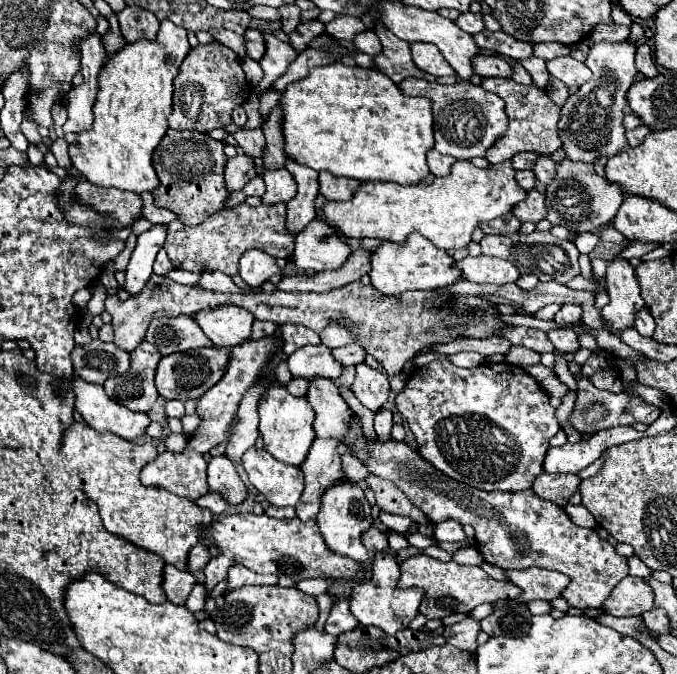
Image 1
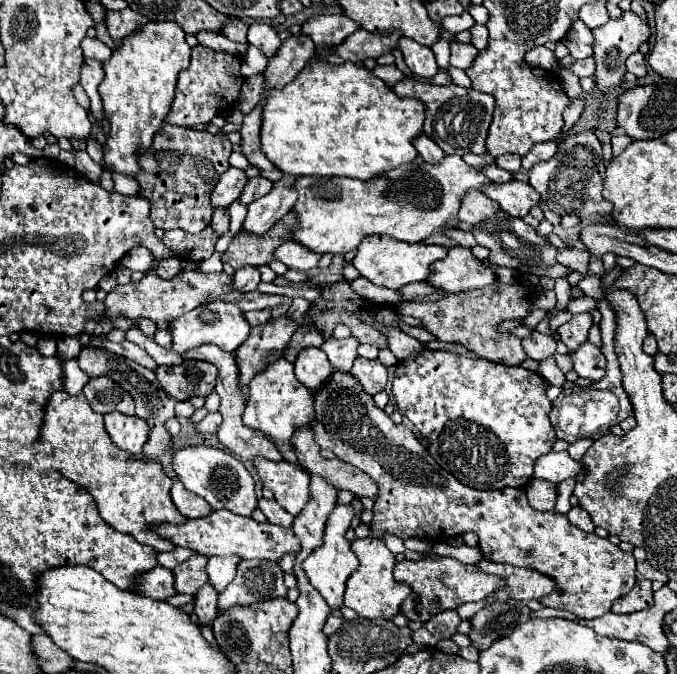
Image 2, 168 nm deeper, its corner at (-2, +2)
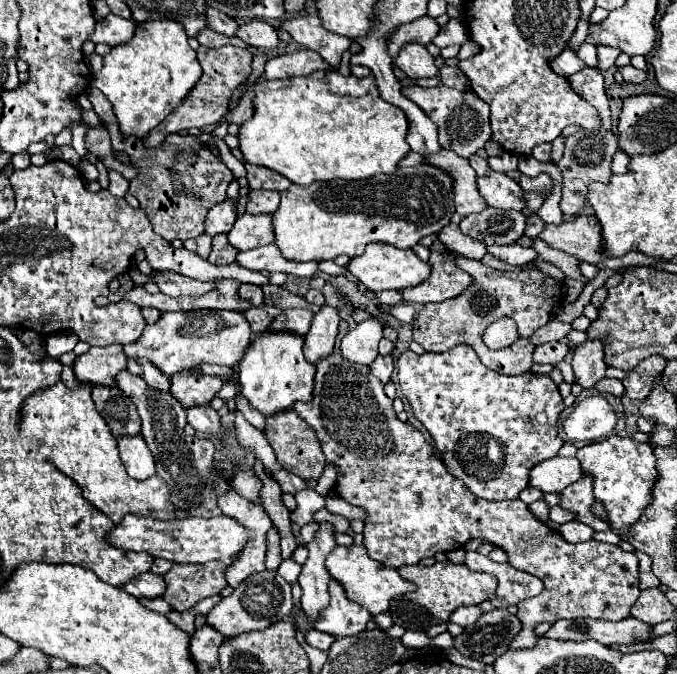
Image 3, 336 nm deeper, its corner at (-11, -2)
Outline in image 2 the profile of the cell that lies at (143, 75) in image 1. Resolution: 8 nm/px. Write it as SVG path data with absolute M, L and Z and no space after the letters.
M152 21L142 31L126 37L112 57L104 63L104 79L98 87L104 117L110 121L110 133L104 151L104 167L110 173L134 177L138 173L138 153L144 153L154 133L164 125L174 101L178 73L190 65L190 47L184 41L184 29L172 21Z

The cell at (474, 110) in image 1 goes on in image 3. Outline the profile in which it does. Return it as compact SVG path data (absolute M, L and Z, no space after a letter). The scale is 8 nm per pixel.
M409 85L401 89L407 99L417 103L423 113L439 127L439 143L443 149L451 149L461 157L471 157L477 153L489 139L491 139L491 127L489 127L489 107L483 99L479 99L473 91L457 91L451 87L433 87L425 89L419 85Z

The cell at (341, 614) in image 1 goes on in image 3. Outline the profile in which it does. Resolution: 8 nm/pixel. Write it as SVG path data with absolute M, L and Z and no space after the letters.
M311 629L311 631L305 635L305 643L307 643L307 645L317 647L317 649L323 649L323 651L327 651L333 641L335 641L333 635L321 633L321 631L317 631L317 629Z

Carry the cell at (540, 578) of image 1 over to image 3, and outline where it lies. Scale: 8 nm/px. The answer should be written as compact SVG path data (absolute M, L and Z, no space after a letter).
M467 551L465 565L471 571L485 571L497 579L497 591L491 597L493 607L509 607L511 603L521 603L543 591L543 581L525 571L513 569L509 563L495 563L489 557L479 555L477 551Z

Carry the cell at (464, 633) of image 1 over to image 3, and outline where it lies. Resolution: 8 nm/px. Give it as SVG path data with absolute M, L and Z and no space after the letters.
M469 605L469 607L459 607L453 611L453 615L449 617L451 623L457 623L461 627L467 627L467 625L473 625L481 615L481 609L477 605Z

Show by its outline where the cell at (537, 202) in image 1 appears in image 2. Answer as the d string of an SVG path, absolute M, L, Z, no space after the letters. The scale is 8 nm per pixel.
M508 181L508 183L492 183L482 187L482 193L496 201L506 213L512 217L524 217L530 213L534 205L540 203L540 193L532 189L524 181Z

